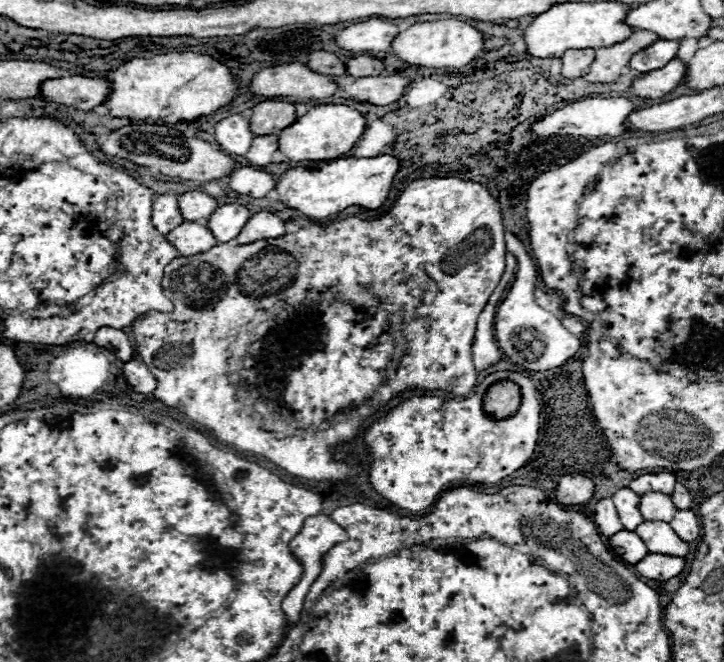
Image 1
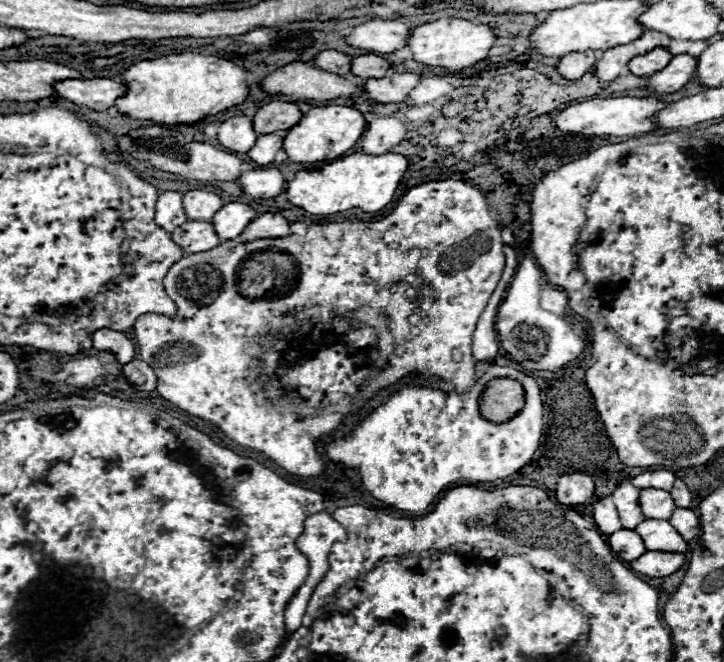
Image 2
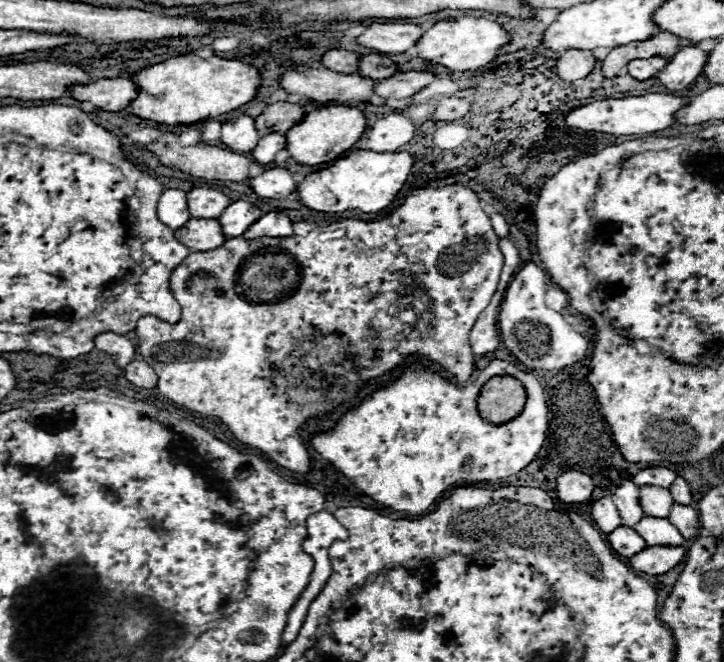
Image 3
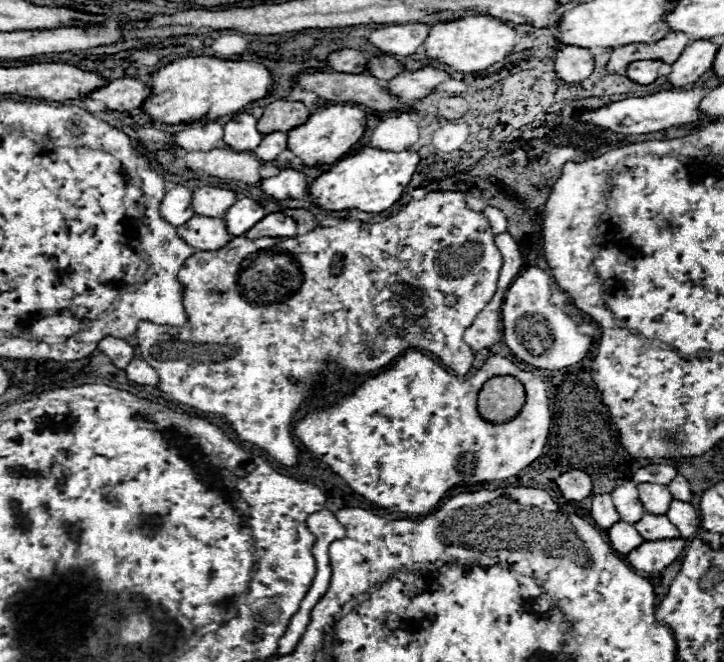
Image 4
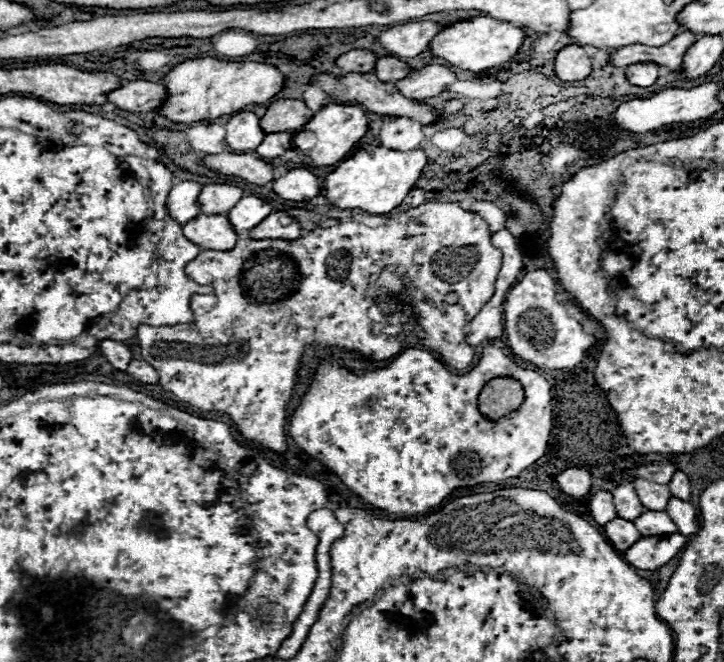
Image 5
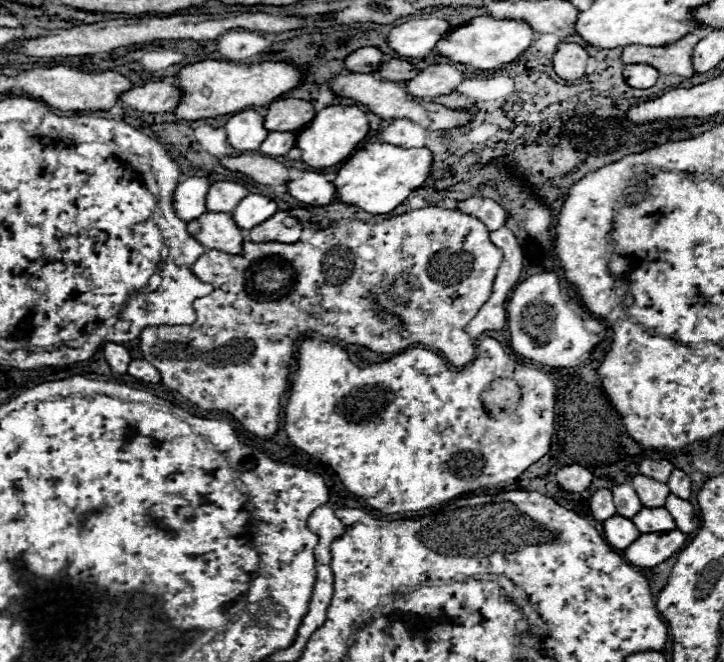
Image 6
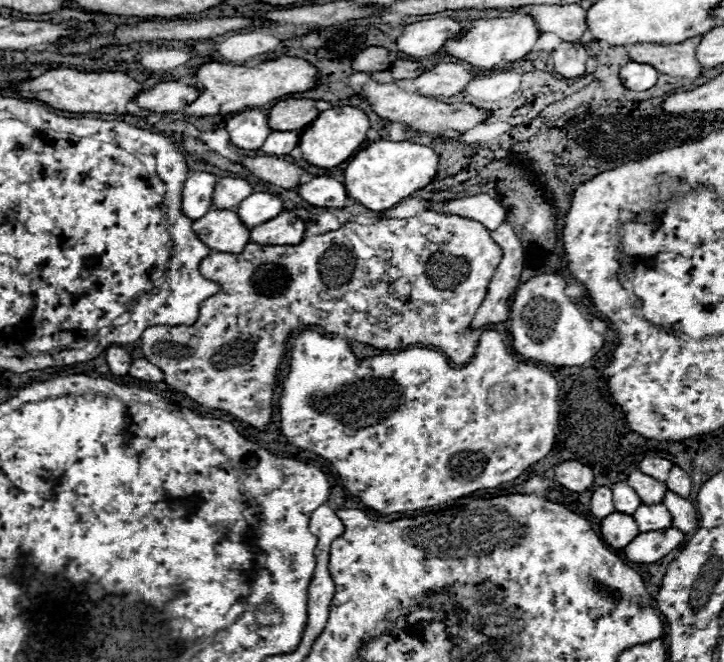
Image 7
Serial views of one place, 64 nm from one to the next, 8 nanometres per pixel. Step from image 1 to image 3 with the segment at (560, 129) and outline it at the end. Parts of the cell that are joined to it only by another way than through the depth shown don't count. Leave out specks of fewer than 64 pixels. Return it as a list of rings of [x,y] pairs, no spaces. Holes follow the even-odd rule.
[[[646,94],[632,98],[610,98],[592,102],[580,108],[570,110],[564,116],[564,124],[572,128],[580,128],[586,132],[610,132],[610,134],[648,134],[656,130],[664,130],[672,126],[672,114],[684,106],[688,98],[676,98],[672,94]]]

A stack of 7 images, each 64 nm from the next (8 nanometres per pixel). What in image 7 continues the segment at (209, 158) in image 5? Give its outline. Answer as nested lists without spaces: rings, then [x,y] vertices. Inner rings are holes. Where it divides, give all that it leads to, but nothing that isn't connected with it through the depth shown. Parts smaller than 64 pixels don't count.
[[[254,156],[254,158],[240,158],[238,160],[244,168],[248,168],[258,180],[276,184],[280,188],[296,188],[300,184],[298,176],[304,172],[302,168],[272,158],[272,156]]]

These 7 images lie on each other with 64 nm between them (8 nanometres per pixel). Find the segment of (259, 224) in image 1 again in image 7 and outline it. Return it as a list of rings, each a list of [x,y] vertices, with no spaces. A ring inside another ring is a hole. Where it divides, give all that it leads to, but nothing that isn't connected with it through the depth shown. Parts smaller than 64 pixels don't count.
[[[282,212],[278,218],[254,226],[250,230],[250,240],[258,244],[300,244],[304,238],[304,222],[292,212]]]

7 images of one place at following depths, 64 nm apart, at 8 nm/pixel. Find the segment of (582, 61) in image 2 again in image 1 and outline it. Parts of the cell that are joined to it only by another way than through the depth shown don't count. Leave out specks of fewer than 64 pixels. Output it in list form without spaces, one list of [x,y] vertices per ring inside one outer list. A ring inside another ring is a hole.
[[[586,48],[586,50],[566,50],[562,54],[562,76],[564,78],[580,78],[584,76],[586,68],[594,62],[596,50]]]

